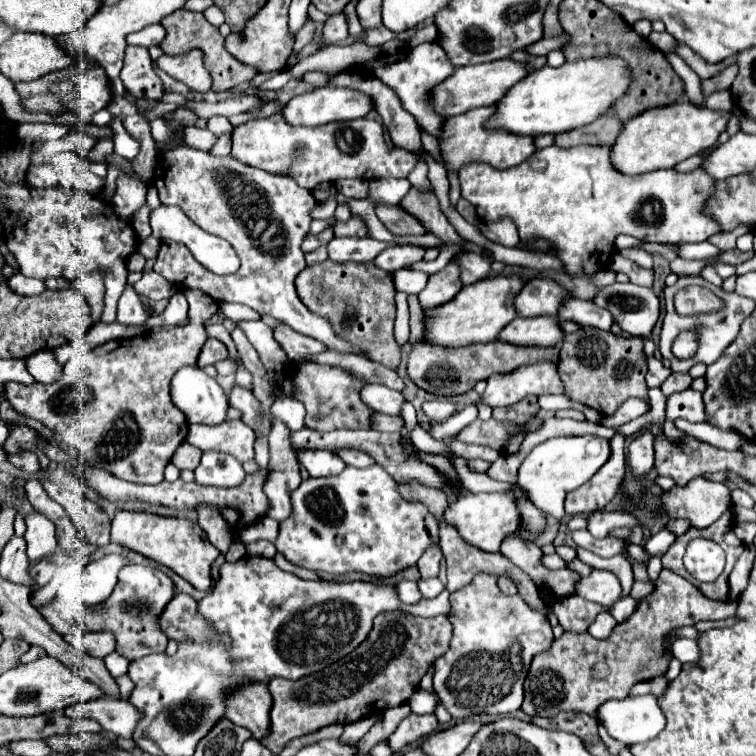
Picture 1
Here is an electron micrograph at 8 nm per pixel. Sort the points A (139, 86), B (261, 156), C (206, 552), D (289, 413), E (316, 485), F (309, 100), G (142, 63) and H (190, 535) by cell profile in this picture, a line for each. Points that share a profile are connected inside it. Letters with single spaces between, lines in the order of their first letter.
A G
B
C H
D
E
F

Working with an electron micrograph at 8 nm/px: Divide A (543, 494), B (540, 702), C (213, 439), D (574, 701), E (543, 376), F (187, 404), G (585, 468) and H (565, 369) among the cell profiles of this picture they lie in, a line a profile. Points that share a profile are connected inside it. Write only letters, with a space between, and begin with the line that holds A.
A G
B D
C
E
F
H

